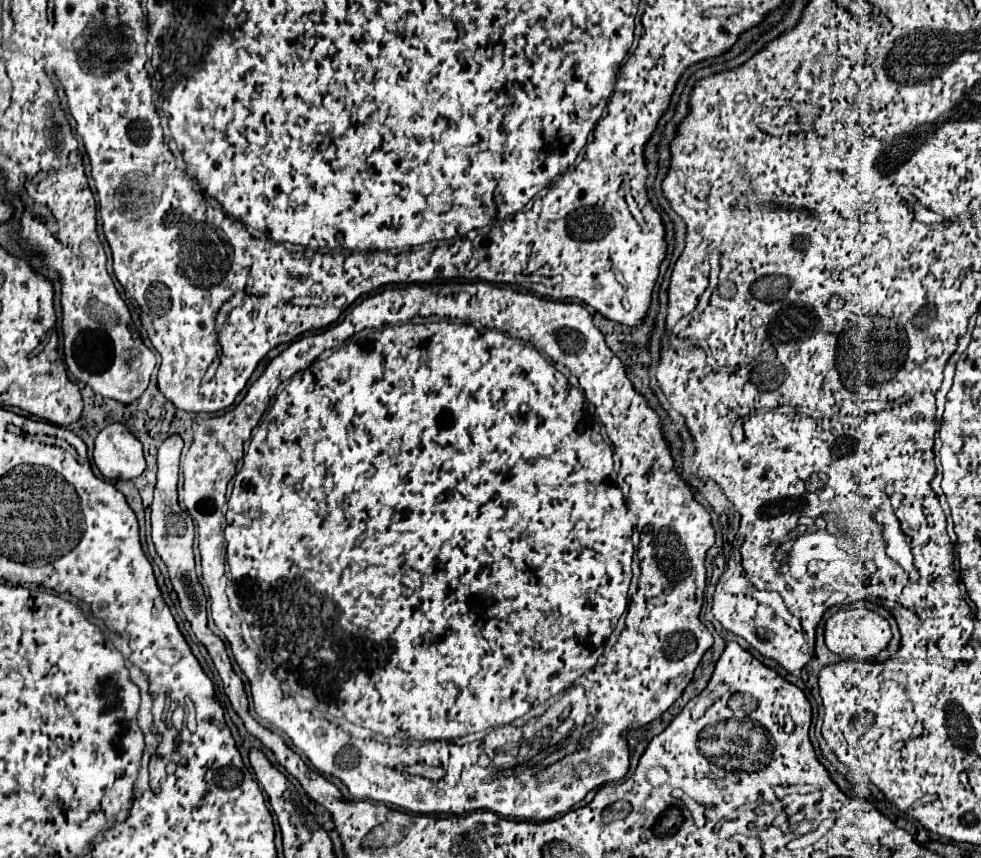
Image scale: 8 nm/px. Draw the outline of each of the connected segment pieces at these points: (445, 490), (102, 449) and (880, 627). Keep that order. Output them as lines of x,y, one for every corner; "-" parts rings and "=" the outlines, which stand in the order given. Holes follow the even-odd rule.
449,281
449,283
431,283
431,287
419,287
419,285
409,285
409,287
403,287
403,289
385,289
385,291
383,291
383,293
377,293
377,295
373,295
373,297
369,297
369,299
365,299
365,301
361,301
361,303
359,303
359,305
355,305
355,307
353,307
353,309
351,309
351,311
349,311
349,313
347,313
347,315
345,315
345,317
343,317
343,319
341,319
341,321
339,321
339,323
337,323
337,325
333,325
333,327
329,327
329,329
327,329
327,331
325,331
325,333
311,333
311,335
303,335
303,337
299,337
299,339
297,339
297,341
293,341
293,343
291,343
291,347
287,347
287,349
285,349
285,351
283,351
283,353
281,353
281,355
279,355
279,357
275,357
275,359
273,359
273,361
271,361
271,363
269,363
269,365
267,365
267,369
265,369
265,373
263,373
263,375
261,375
261,377
259,377
259,379
257,379
257,381
255,381
255,383
253,383
253,385
251,385
251,387
249,387
249,391
247,391
247,395
245,395
245,397
243,397
243,401
241,401
241,403
239,403
239,405
237,405
237,407
235,407
235,409
233,409
233,411
227,411
227,413
225,413
225,415
215,415
215,417
207,417
207,419
203,419
203,423
201,423
201,425
199,425
199,429
197,429
197,433
195,433
195,437
193,437
193,443
191,443
191,447
189,447
189,451
187,451
187,455
185,455
185,459
183,459
183,477
185,477
185,483
183,483
183,489
185,489
185,495
183,495
183,503
185,503
185,507
187,507
187,513
189,513
189,515
191,515
191,517
193,517
193,519
195,519
195,521
197,521
197,529
199,529
199,551
201,551
201,567
203,567
203,579
205,579
205,583
207,583
207,585
205,585
205,584
204,584
204,583
203,583
203,581
202,581
202,579
200,579
200,577
199,577
199,576
198,576
198,578
199,578
199,582
200,582
200,583
201,583
201,585
202,585
202,587
203,587
203,590
204,590
204,586
206,586
206,587
207,587
207,589
208,589
208,587
209,587
209,589
208,589
208,592
209,592
209,595
211,595
211,603
207,603
207,609
208,609
208,611
207,611
207,613
208,613
208,614
210,614
210,617
211,617
211,618
212,618
212,619
213,619
213,621
214,621
214,624
215,624
215,626
216,626
216,628
217,628
217,629
218,629
218,630
219,630
219,631
220,631
220,632
221,632
221,633
222,633
222,634
223,634
223,636
224,636
224,638
225,638
225,639
226,639
226,640
227,640
227,641
228,641
228,643
229,643
229,644
230,644
230,646
231,646
231,651
233,651
233,657
235,657
235,661
237,661
237,663
239,663
239,667
241,667
241,671
243,671
243,673
245,673
245,677
247,677
247,679
249,679
249,683
251,683
251,695
253,695
253,701
255,701
255,713
257,713
257,717
261,717
261,719
265,719
265,721
267,721
267,723
269,723
269,725
273,725
273,727
277,727
277,729
281,729
281,731
283,731
283,733
285,733
285,735
287,735
287,737
289,737
289,739
291,739
291,741
293,741
293,745
295,745
295,747
297,747
297,749
301,749
301,751
303,751
303,753
305,753
305,755
307,755
307,759
309,759
309,761
311,761
311,765
315,765
315,769
317,769
317,773
319,773
319,772
318,772
318,771
321,771
321,773
325,773
325,775
331,775
331,777
337,777
337,779
341,779
341,783
343,783
343,785
345,785
345,787
347,787
347,789
349,789
349,793
351,793
351,795
369,795
369,797
359,797
359,799
371,799
371,801
379,801
379,803
391,803
391,805
397,805
397,807
403,807
403,809
411,809
411,813
425,813
425,815
431,815
431,813
451,813
451,815
463,815
463,813
471,813
471,811
477,811
477,809
487,809
487,811
493,811
493,813
497,813
497,815
501,815
501,817
509,817
509,819
533,819
533,821
547,821
547,819
553,819
553,817
555,817
555,815
561,815
561,813
567,813
567,811
569,811
569,809
571,809
571,807
573,807
573,805
577,805
577,803
579,803
579,801
581,801
581,799
583,799
583,797
585,797
585,795
587,795
587,793
589,793
589,791
591,791
591,789
597,789
597,787
601,787
601,785
603,785
603,783
613,783
613,781
621,781
621,779
623,779
623,777
625,777
625,775
627,775
627,771
629,771
629,749
627,749
627,747
623,747
623,731
627,731
627,729
631,729
631,727
643,727
643,725
647,725
647,723
651,723
651,721
653,721
653,719
657,719
657,717
659,717
659,715
661,715
661,713
663,713
663,711
667,711
667,709
669,709
669,707
671,707
671,705
673,705
673,703
675,703
675,699
677,699
677,697
679,697
679,695
681,695
681,693
683,693
683,689
685,689
685,687
687,687
687,683
689,683
689,681
691,681
691,677
693,677
693,671
695,671
695,667
697,667
697,665
699,665
699,661
701,661
701,657
703,657
703,653
705,653
705,651
707,651
707,649
709,649
709,647
711,647
711,645
713,645
713,635
711,635
711,633
709,633
709,631
707,631
707,627
705,627
705,625
703,625
703,623
701,623
701,619
699,619
699,613
701,613
701,605
703,605
703,589
705,589
705,565
703,565
703,561
705,561
705,553
707,553
707,549
709,549
709,547
711,547
711,545
713,545
713,543
715,543
715,531
713,531
713,527
711,527
711,517
709,517
709,513
707,513
707,511
705,511
705,507
703,507
703,505
701,505
701,503
697,503
697,501
695,501
695,499
693,499
693,493
691,493
691,489
689,489
689,487
687,487
687,485
685,485
685,483
681,483
681,479
679,479
679,477
677,477
677,473
675,473
675,469
673,469
673,459
671,459
671,453
669,453
669,449
667,449
667,443
665,443
665,441
663,441
663,435
661,435
661,427
659,427
659,417
657,417
657,413
655,413
655,411
653,411
653,409
651,409
651,407
649,407
649,405
647,405
647,401
645,401
645,399
643,399
643,397
641,397
641,395
639,395
639,393
637,393
637,391
635,391
635,389
633,389
633,385
631,385
631,381
629,381
629,379
627,379
627,375
625,375
625,367
623,367
623,363
621,363
621,361
619,361
619,359
617,359
617,357
615,357
615,355
613,355
613,353
611,353
611,349
609,349
609,347
607,347
607,345
605,345
605,337
603,337
603,333
601,333
601,331
599,331
599,329
597,329
597,327
595,327
595,325
593,325
593,321
591,321
591,315
589,315
589,313
587,313
587,309
583,309
583,307
581,307
581,305
579,305
579,303
567,303
567,301
551,301
551,299
541,299
541,297
537,297
537,295
533,295
533,293
517,293
517,291
513,291
513,289
511,289
511,287
497,287
497,285
489,285
489,283
483,283
483,281
475,281
475,283
455,283
455,281
-
429,315
437,315
437,317
467,317
467,321
465,321
465,323
479,323
479,325
463,325
463,321
453,321
453,323
449,323
449,321
429,321
429,319
427,319
427,321
419,321
419,319
421,319
421,317
429,317
-
323,349
333,349
333,353
331,353
331,355
329,355
329,357
325,357
325,355
323,355
323,357
319,357
319,356
320,356
320,355
321,355
321,353
323,353
-
553,361
557,361
557,363
561,363
561,365
565,365
565,367
567,367
567,369
569,369
569,371
571,371
571,373
573,373
573,375
575,375
575,377
577,377
577,379
579,379
579,383
581,383
581,389
583,389
583,393
585,393
585,397
583,397
583,393
581,393
581,391
579,391
579,389
575,389
575,387
571,387
571,385
569,385
569,379
567,379
567,377
565,377
565,373
563,373
563,371
561,371
561,369
559,369
559,367
557,367
557,365
555,365
555,363
553,363
-
293,373
297,373
297,375
295,375
295,377
293,377
293,379
291,379
291,381
289,381
289,385
287,385
287,387
285,387
285,389
283,389
283,391
281,391
281,393
279,393
279,395
277,395
277,387
279,387
279,385
281,385
281,383
283,383
283,381
285,381
285,379
289,379
289,377
291,377
291,375
293,375
-
587,401
591,401
591,405
593,405
593,407
595,407
595,413
597,413
597,415
599,415
599,419
601,419
601,421
603,421
603,425
605,425
605,429
607,429
607,435
609,435
609,439
611,439
611,443
613,443
613,449
614,449
614,455
613,455
613,449
611,449
611,445
609,445
609,443
605,443
605,439
603,439
603,437
601,437
601,433
599,433
599,423
597,423
597,417
595,417
595,415
593,415
593,413
591,413
591,409
589,409
589,403
587,403
-
253,429
255,429
255,433
253,433
253,439
251,439
251,445
249,445
249,449
247,449
247,453
245,453
245,457
243,457
243,443
245,443
245,441
247,441
247,439
249,439
249,437
251,437
251,431
253,431
-
241,457
243,457
243,467
241,467
241,469
237,469
237,472
236,472
236,474
235,474
235,465
237,465
237,461
239,461
239,459
241,459
-
231,482
232,482
232,483
233,483
233,493
231,493
231,497
227,497
227,502
226,502
226,504
225,504
225,487
227,487
227,483
231,483
-
625,501
627,501
627,507
629,507
629,509
631,509
631,511
633,511
633,513
635,513
635,515
637,515
637,527
639,527
639,529
641,529
641,543
639,543
639,542
638,542
638,540
640,540
640,533
638,533
638,532
639,532
639,531
638,531
638,530
637,530
637,529
636,529
636,528
634,528
634,530
633,530
633,523
631,523
631,521
629,521
629,517
627,517
627,507
625,507
-
226,545
227,545
227,561
229,561
229,569
231,569
231,579
233,579
233,583
229,583
229,582
230,582
230,581
229,581
229,578
228,578
228,576
227,576
227,574
226,574
226,573
225,573
225,547
226,547
-
234,585
235,585
235,591
237,591
237,594
235,594
235,595
236,595
236,596
235,596
235,597
230,597
230,596
229,596
229,595
228,595
228,594
229,594
229,593
228,593
228,589
232,589
232,588
234,588
-
571,685
573,685
573,693
575,693
575,695
577,695
577,693
579,693
579,699
577,699
577,697
573,697
573,699
575,699
575,705
573,705
573,713
571,713
571,691
569,691
569,693
567,693
567,695
561,695
561,699
559,699
559,703
555,703
555,705
551,705
551,704
552,704
552,703
554,703
554,702
555,702
555,697
557,697
557,696
558,696
558,695
559,695
559,693
563,693
563,691
567,691
567,689
569,689
569,687
571,687
-
487,729
491,729
491,737
483,737
483,739
481,739
481,741
475,741
475,747
469,747
469,745
459,745
459,743
455,743
455,741
457,741
457,739
461,739
461,737
467,737
467,735
471,735
471,733
481,733
481,731
487,731
-
479,757
487,757
487,759
489,759
489,761
487,761
487,763
483,763
483,761
479,761
=
111,423
97,435
93,461
105,479
135,479
145,469
141,443
123,423
=
865,605
841,609
835,615
831,615
825,623
825,643
841,659
873,659
889,647
889,641
889,623
875,611
869,611

